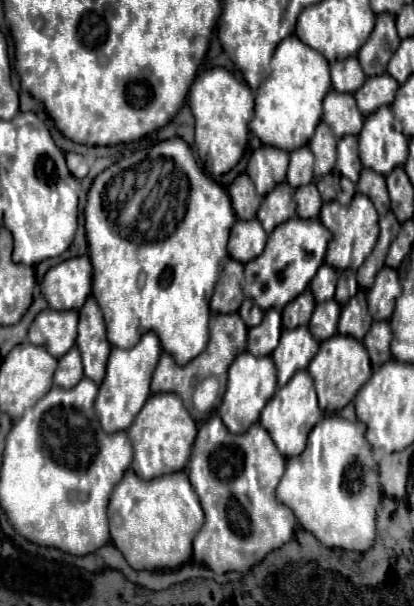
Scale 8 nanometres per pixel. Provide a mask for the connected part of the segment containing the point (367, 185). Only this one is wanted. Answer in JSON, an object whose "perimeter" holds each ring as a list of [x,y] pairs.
{"perimeter":[[[363,168],[361,178],[357,182],[357,192],[371,198],[371,202],[375,204],[379,216],[385,216],[389,212],[389,194],[387,194],[383,174],[377,174],[377,172],[369,170],[369,168]]]}

